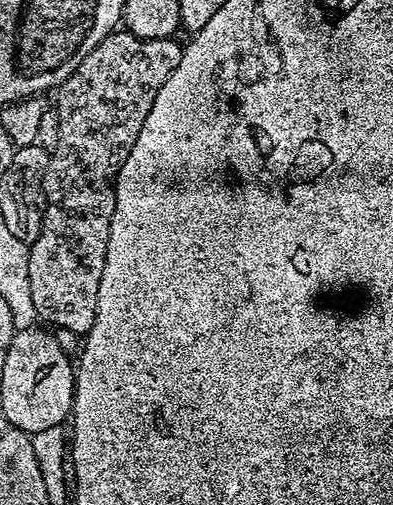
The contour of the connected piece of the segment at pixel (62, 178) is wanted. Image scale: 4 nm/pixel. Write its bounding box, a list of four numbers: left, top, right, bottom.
[27,29,183,337]

